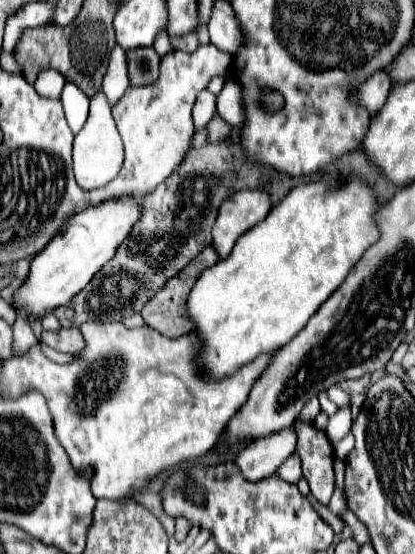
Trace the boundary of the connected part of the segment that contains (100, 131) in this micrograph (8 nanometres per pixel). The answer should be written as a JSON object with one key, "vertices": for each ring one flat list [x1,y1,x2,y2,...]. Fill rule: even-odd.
{"vertices":[[99,92,97,96,93,96,89,118,73,142,75,180,85,190,99,188,117,176,117,172,121,170,121,164,123,164,123,142,119,138,113,118,111,118,111,106,109,106,105,94]]}

